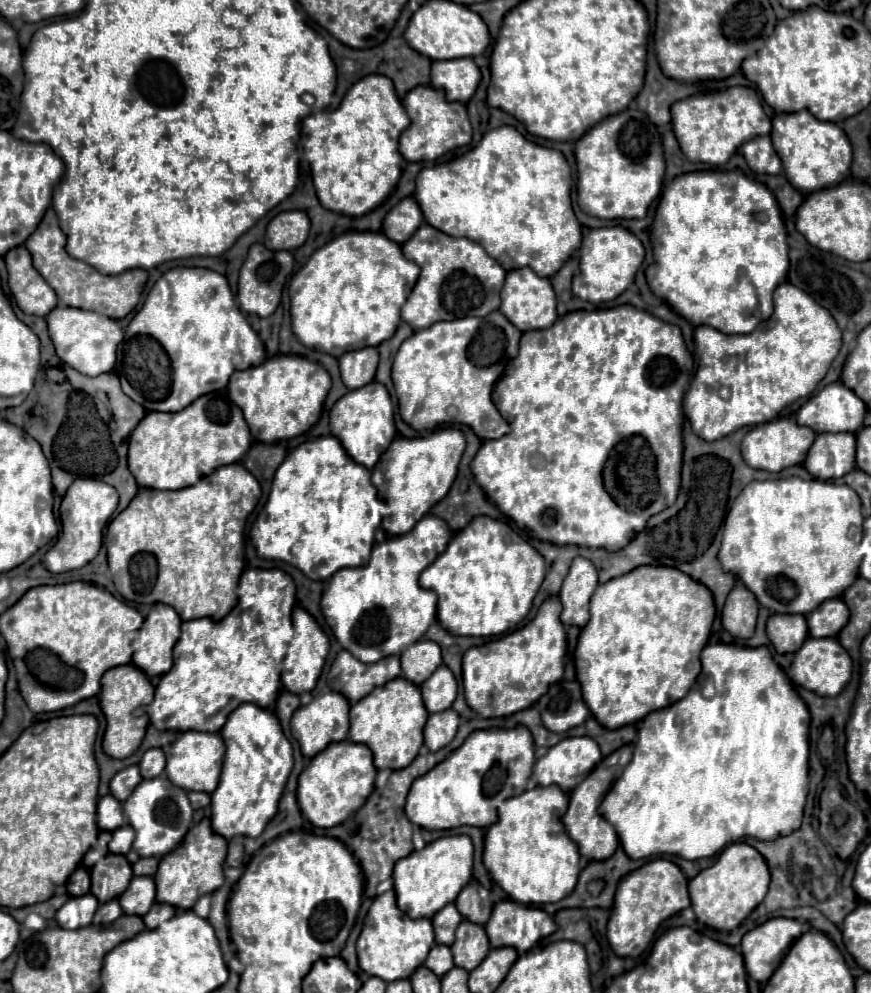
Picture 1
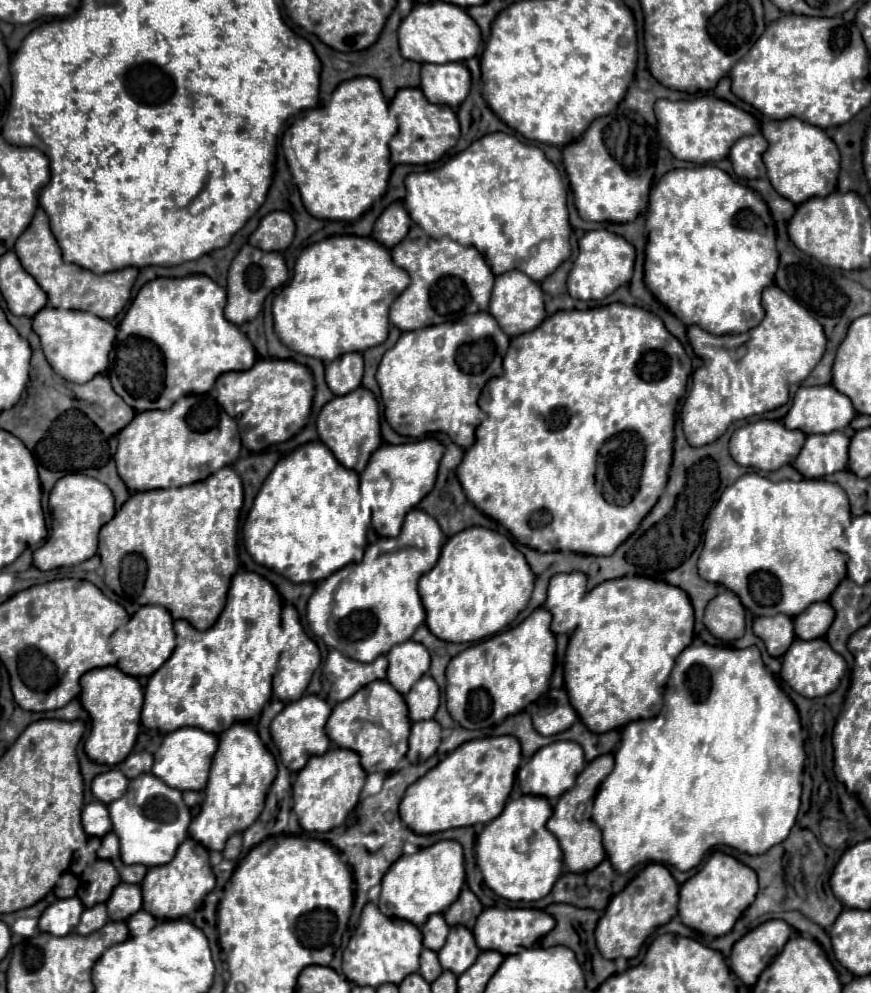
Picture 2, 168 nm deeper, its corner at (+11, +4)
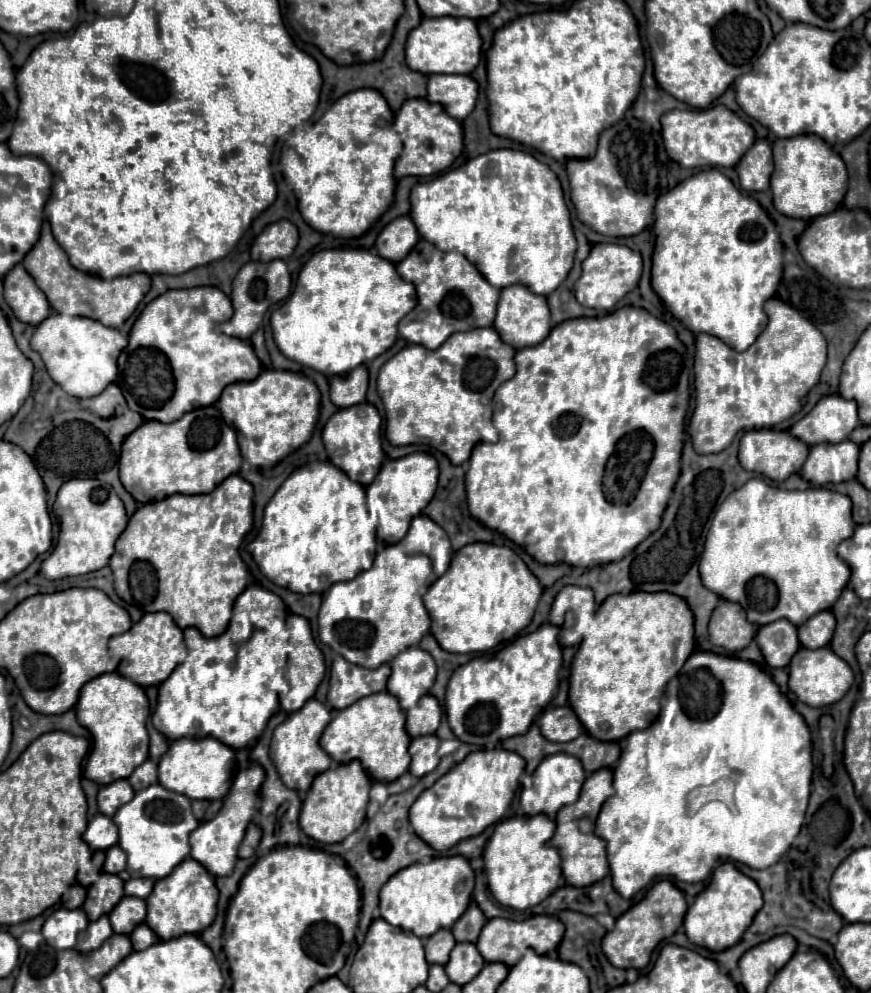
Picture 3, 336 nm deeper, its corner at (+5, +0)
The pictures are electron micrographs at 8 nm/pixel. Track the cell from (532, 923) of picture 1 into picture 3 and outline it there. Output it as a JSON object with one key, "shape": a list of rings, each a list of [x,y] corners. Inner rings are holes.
{"shape":[[[532,916],[524,922],[514,922],[506,918],[492,918],[482,928],[482,934],[476,942],[480,954],[486,958],[486,962],[502,962],[508,968],[512,968],[526,952],[526,948],[532,948],[536,954],[550,954],[558,948],[558,942],[562,940],[564,926],[556,916]]]}

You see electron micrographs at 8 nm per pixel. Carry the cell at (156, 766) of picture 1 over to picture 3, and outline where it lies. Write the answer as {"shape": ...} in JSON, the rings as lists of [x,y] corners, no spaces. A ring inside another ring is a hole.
{"shape":[[[146,760],[144,764],[140,764],[140,766],[132,772],[132,776],[128,778],[128,782],[132,784],[132,788],[134,788],[136,792],[138,792],[138,790],[142,790],[142,788],[146,788],[146,786],[152,786],[154,782],[158,782],[156,762]]]}

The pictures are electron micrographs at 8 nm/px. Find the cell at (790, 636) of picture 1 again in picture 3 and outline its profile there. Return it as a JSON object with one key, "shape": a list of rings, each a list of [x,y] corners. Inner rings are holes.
{"shape":[[[786,620],[762,626],[756,634],[756,642],[766,664],[772,668],[786,668],[792,656],[800,650],[796,626]]]}

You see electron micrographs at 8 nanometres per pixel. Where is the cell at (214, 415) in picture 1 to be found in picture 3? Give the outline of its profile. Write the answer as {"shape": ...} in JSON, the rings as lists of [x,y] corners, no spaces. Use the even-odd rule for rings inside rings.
{"shape":[[[216,406],[198,408],[172,424],[144,422],[122,444],[120,480],[140,504],[164,500],[172,494],[208,494],[222,480],[240,470],[236,430],[230,428]]]}

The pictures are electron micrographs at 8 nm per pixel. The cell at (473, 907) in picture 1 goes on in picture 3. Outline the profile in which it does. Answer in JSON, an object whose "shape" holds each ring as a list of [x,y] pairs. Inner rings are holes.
{"shape":[[[472,904],[466,910],[466,914],[462,914],[462,918],[452,926],[452,934],[456,942],[476,942],[484,924],[486,924],[486,918],[482,910],[476,904]]]}

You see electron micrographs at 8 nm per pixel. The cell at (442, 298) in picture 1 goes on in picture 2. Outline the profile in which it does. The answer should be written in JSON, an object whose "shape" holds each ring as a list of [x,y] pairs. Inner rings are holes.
{"shape":[[[414,224],[408,238],[390,252],[392,260],[410,274],[410,286],[390,306],[390,322],[400,330],[408,332],[440,322],[454,322],[466,314],[488,310],[494,274],[476,248],[448,238],[430,238]]]}

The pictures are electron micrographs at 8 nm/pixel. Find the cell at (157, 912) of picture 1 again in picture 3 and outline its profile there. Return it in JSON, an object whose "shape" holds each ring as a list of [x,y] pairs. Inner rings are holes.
{"shape":[[[140,924],[140,926],[130,934],[130,940],[132,940],[134,950],[146,950],[146,946],[152,946],[152,944],[156,942],[156,934],[154,934],[146,924]]]}

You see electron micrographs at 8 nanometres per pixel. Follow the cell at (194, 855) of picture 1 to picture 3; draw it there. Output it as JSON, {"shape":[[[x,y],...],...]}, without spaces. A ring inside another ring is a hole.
{"shape":[[[186,858],[174,868],[174,872],[154,884],[152,894],[146,898],[148,916],[146,924],[158,934],[160,940],[170,940],[174,934],[200,934],[216,918],[218,890],[214,886],[214,876],[194,858]]]}

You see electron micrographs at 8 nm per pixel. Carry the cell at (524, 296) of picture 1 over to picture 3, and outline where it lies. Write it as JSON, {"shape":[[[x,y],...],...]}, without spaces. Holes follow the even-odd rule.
{"shape":[[[508,286],[508,288],[504,288],[502,294],[500,294],[494,328],[498,330],[498,334],[502,334],[502,340],[508,346],[514,346],[514,350],[520,350],[520,348],[534,346],[534,344],[542,342],[542,338],[546,338],[546,334],[550,334],[550,328],[552,328],[546,298],[530,292],[526,286]]]}

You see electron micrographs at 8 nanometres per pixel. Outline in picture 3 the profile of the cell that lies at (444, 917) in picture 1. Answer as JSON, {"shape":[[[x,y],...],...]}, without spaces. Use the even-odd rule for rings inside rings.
{"shape":[[[438,930],[434,936],[424,940],[426,948],[426,962],[428,964],[440,964],[446,966],[450,958],[450,950],[456,946],[456,940],[450,930]]]}

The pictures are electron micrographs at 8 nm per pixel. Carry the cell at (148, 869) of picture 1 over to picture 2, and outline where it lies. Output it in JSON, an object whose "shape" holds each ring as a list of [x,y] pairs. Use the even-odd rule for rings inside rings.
{"shape":[[[124,866],[120,872],[120,878],[122,882],[128,882],[128,884],[140,884],[146,870],[148,870],[146,866]]]}

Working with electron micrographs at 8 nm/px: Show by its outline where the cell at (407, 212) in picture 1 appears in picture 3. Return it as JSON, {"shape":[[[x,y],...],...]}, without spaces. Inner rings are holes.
{"shape":[[[400,216],[396,220],[392,220],[376,238],[376,252],[390,260],[390,262],[400,262],[402,258],[406,258],[406,254],[414,248],[414,244],[418,242],[418,230],[412,222],[410,216]]]}

